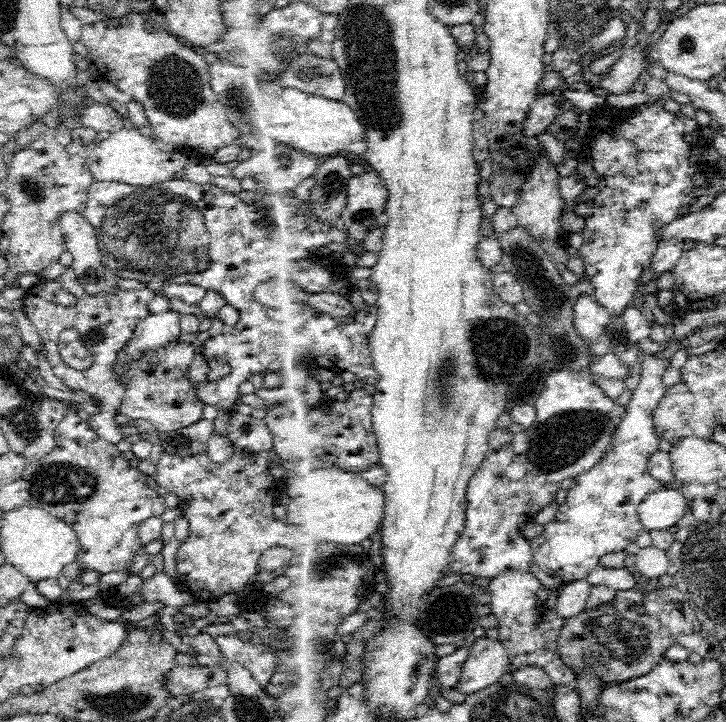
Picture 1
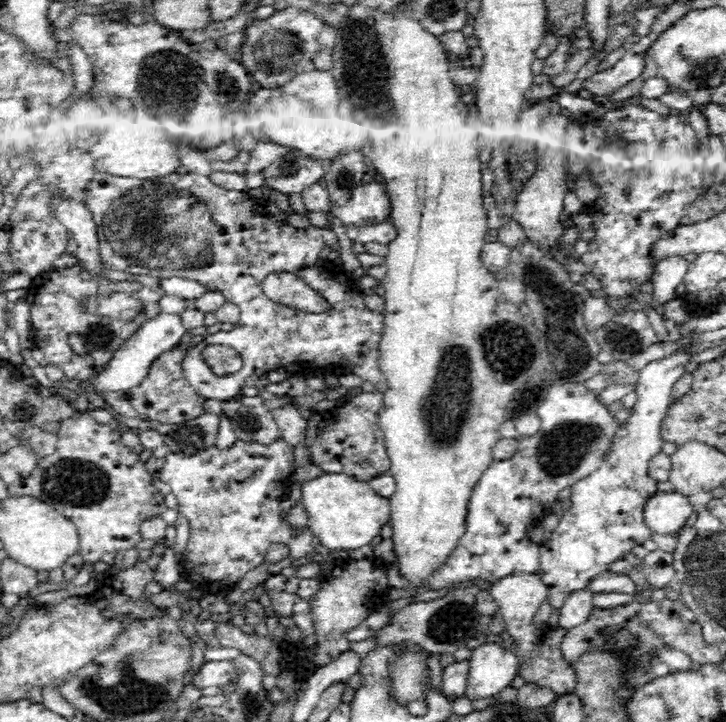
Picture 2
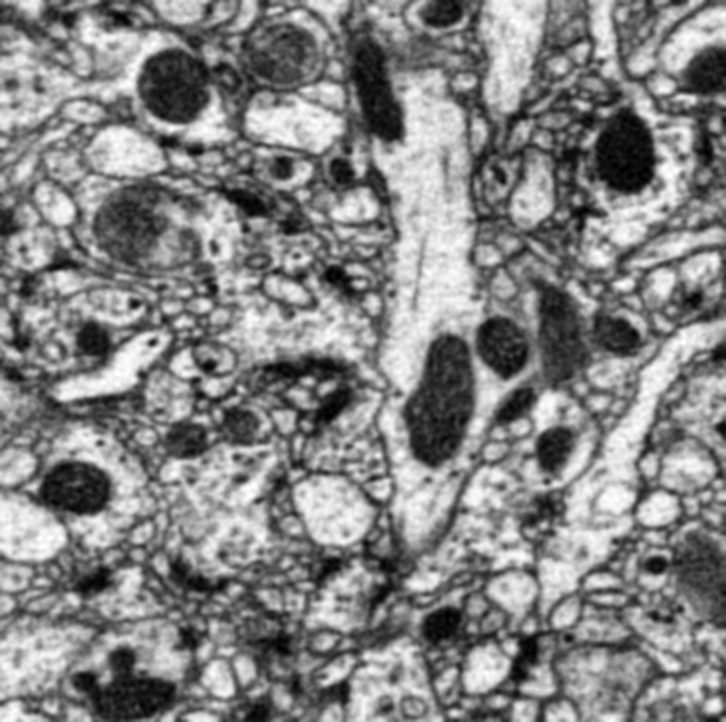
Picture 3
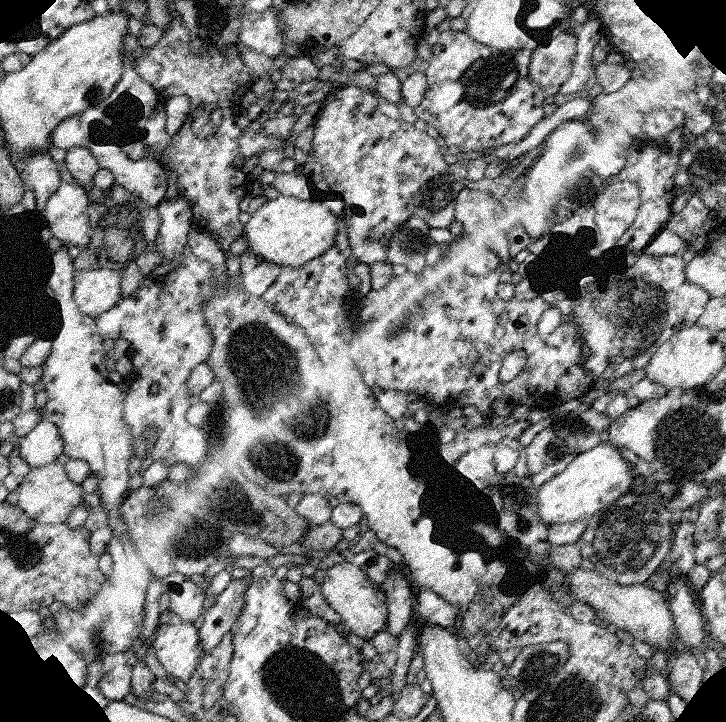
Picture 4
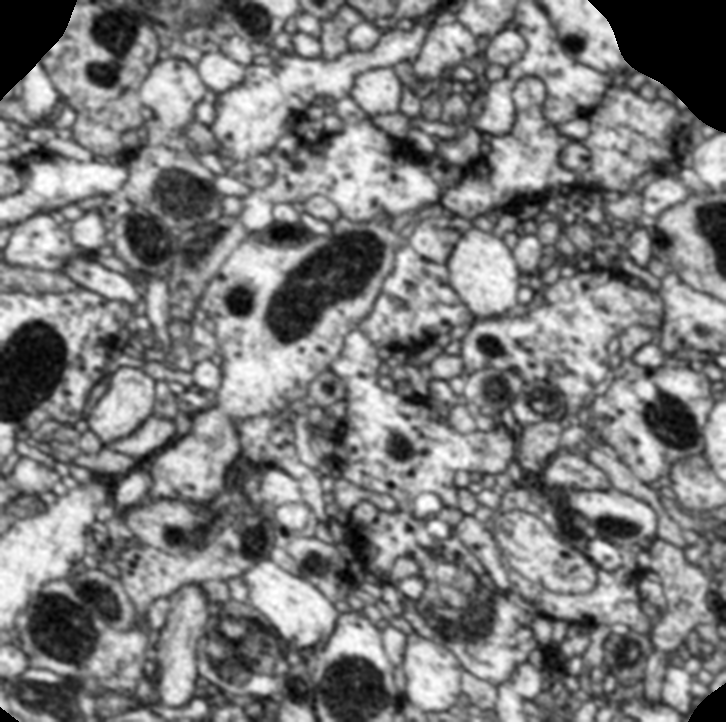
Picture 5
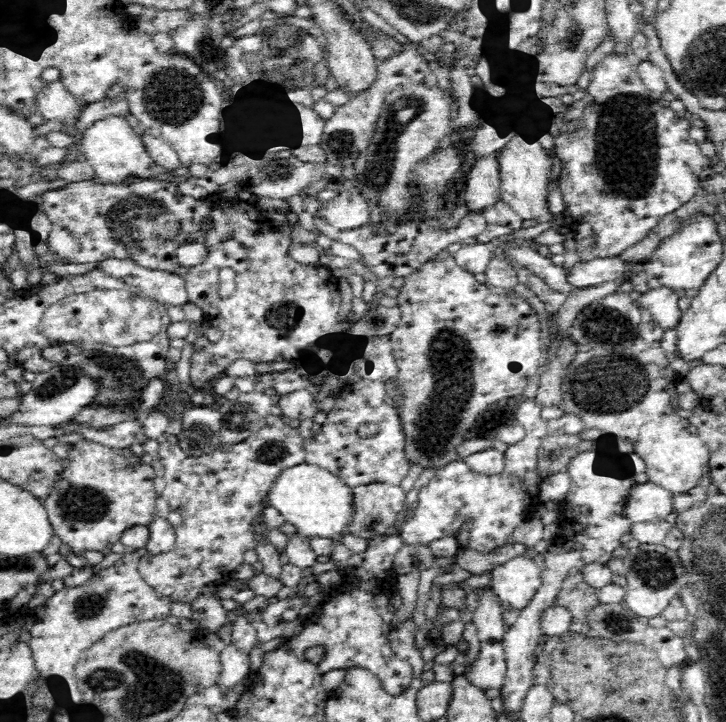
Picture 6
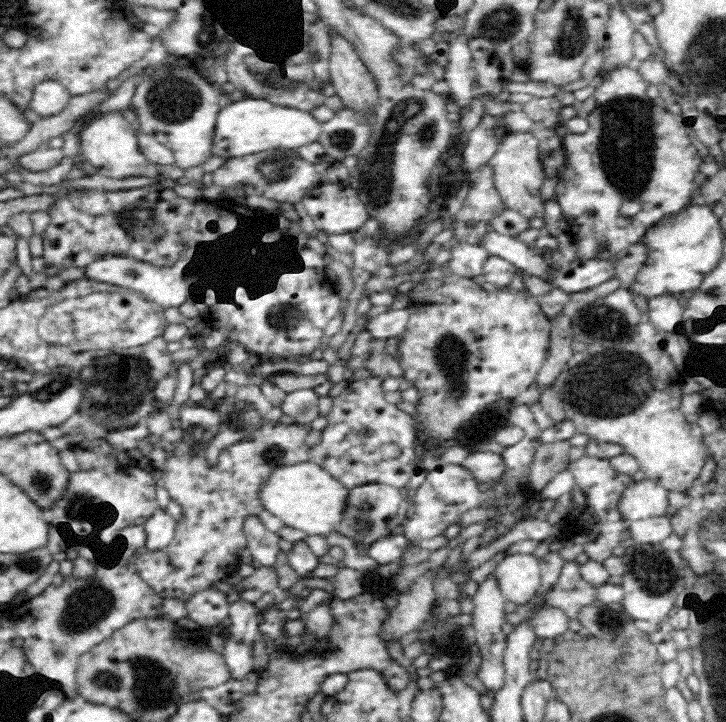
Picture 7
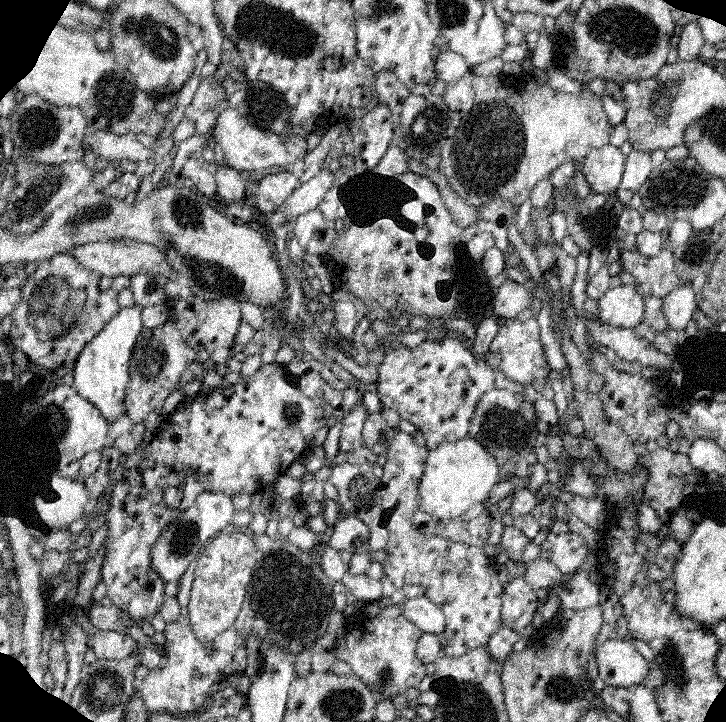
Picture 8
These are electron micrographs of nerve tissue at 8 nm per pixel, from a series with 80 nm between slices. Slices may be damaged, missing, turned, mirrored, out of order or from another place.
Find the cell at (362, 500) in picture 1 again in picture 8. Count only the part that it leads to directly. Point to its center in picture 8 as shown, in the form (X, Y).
(457, 475)

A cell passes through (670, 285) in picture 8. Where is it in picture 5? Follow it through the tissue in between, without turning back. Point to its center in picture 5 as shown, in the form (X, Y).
(333, 38)

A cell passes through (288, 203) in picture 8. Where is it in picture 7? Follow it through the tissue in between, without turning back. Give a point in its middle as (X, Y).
(513, 251)

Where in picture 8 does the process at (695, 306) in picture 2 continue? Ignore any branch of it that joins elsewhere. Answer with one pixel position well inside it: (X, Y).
(393, 31)

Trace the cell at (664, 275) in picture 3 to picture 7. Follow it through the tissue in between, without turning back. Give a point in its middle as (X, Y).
(666, 313)

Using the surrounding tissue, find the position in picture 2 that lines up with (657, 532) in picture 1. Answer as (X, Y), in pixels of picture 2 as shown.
(663, 538)

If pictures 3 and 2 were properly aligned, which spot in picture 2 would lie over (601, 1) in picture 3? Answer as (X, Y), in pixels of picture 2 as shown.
(595, 1)

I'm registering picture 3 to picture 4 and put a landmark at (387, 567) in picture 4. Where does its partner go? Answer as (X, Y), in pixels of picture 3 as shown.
(485, 189)

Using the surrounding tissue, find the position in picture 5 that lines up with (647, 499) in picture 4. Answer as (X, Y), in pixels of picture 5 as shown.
(284, 664)

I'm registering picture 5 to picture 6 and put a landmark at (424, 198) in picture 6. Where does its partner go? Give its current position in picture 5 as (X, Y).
(216, 454)

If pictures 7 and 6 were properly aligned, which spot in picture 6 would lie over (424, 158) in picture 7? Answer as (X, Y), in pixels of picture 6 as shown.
(424, 158)

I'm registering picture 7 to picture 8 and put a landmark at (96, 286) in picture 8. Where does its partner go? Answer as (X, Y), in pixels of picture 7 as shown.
(319, 87)

